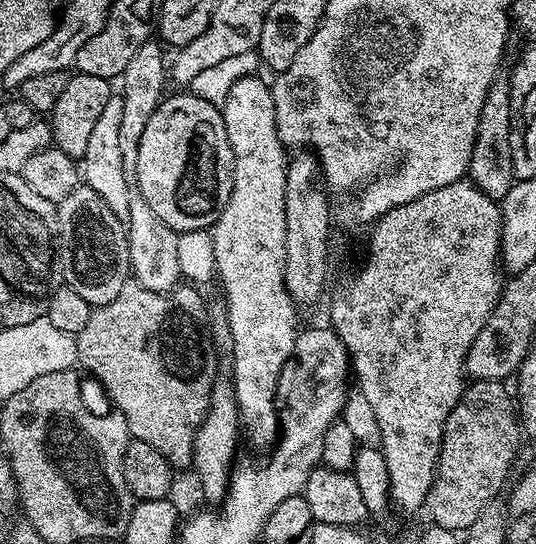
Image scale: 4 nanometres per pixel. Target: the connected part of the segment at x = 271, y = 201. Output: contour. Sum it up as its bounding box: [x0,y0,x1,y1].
[211,74,299,450]

